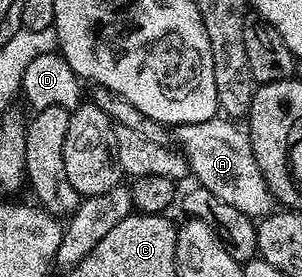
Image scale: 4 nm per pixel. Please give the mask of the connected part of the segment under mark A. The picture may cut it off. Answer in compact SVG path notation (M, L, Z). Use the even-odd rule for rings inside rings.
M218 115L203 123L176 126L172 130L172 140L184 154L192 180L197 180L194 182L200 188L211 191L215 199L243 211L248 217L260 219L274 212L273 193L267 187L259 165L255 163L248 132L237 125L240 124Z

